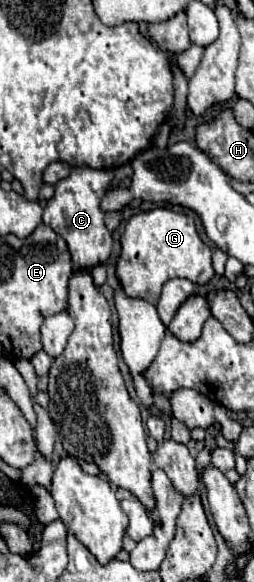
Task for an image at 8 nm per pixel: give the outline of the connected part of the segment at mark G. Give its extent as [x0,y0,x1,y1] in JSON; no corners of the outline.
[117,208,213,304]

